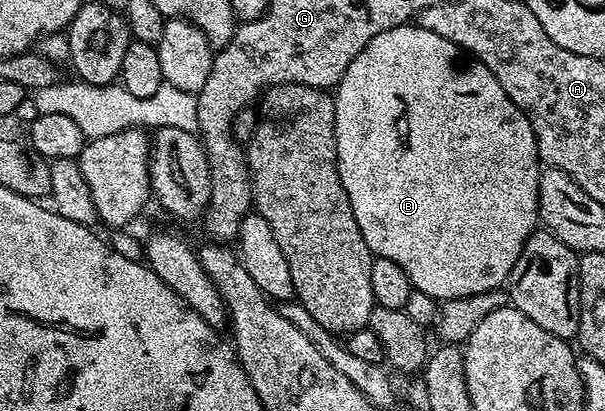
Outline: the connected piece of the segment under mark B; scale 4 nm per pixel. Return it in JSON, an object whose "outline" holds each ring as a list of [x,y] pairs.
{"outline":[[[410,23],[395,27],[391,31],[383,31],[383,35],[375,35],[375,39],[371,39],[371,43],[367,43],[367,47],[363,47],[363,51],[359,51],[359,55],[355,55],[351,67],[347,67],[343,79],[335,86],[333,102],[335,103],[335,135],[337,136],[337,170],[339,171],[339,179],[343,183],[343,191],[347,191],[347,199],[351,203],[351,211],[355,215],[355,223],[359,223],[359,231],[363,231],[363,239],[373,256],[391,259],[391,263],[399,263],[399,267],[403,267],[403,271],[407,275],[409,282],[412,283],[414,290],[420,295],[431,295],[434,301],[438,303],[444,303],[456,297],[479,295],[492,289],[502,288],[508,282],[511,267],[515,267],[515,259],[519,259],[519,251],[523,251],[527,239],[538,228],[539,175],[543,165],[537,155],[535,131],[531,127],[527,115],[519,107],[515,107],[515,103],[511,103],[507,91],[503,91],[503,87],[499,87],[499,79],[495,79],[495,75],[491,75],[491,71],[487,71],[487,67],[482,61],[474,61],[472,56],[466,55],[462,50],[458,49],[455,43],[443,39],[443,35],[435,35],[435,31],[427,31],[416,23]]]}

